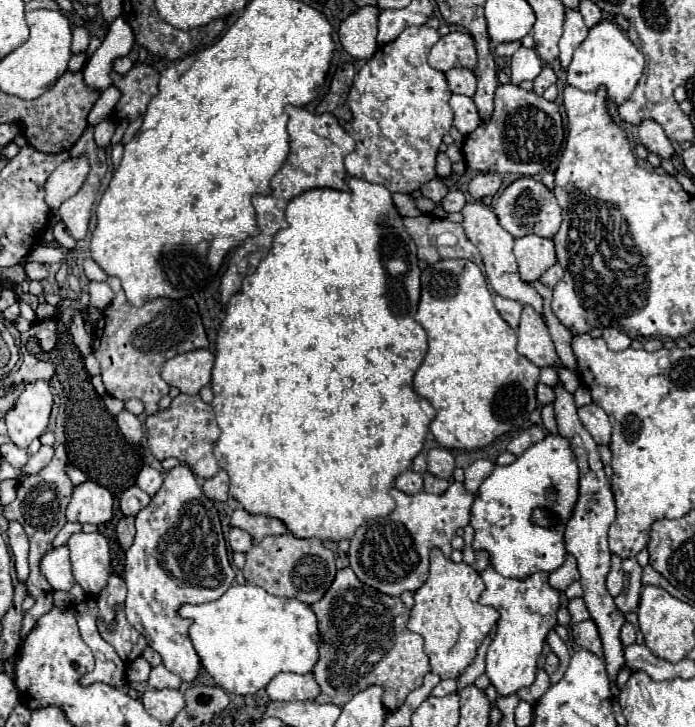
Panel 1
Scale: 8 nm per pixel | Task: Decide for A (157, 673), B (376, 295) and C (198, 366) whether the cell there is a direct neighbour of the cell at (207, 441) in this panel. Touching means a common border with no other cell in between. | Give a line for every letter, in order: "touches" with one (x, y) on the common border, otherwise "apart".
A: apart
B: touches (217, 437)
C: touches (188, 394)

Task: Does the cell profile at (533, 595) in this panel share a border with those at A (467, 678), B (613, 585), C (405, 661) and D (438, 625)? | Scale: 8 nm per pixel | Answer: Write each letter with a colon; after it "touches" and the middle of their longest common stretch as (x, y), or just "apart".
A: touches (485, 660)
B: apart
C: apart
D: touches (488, 604)

